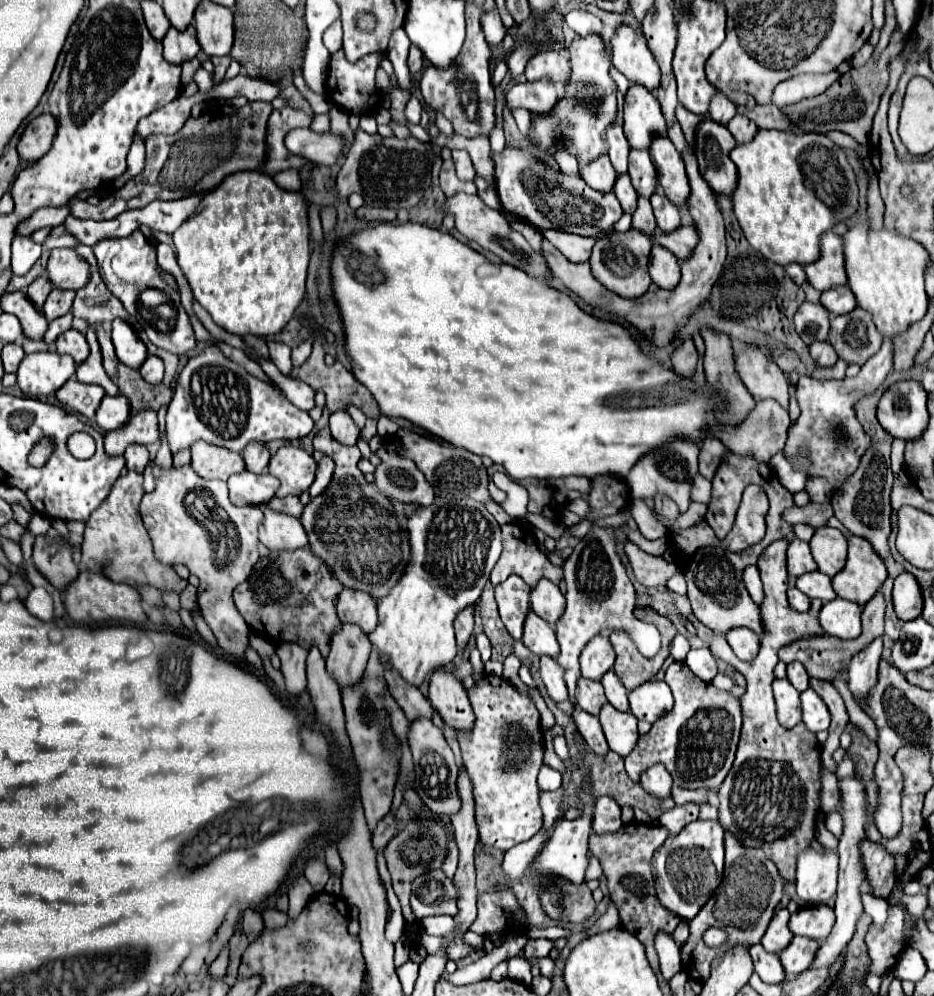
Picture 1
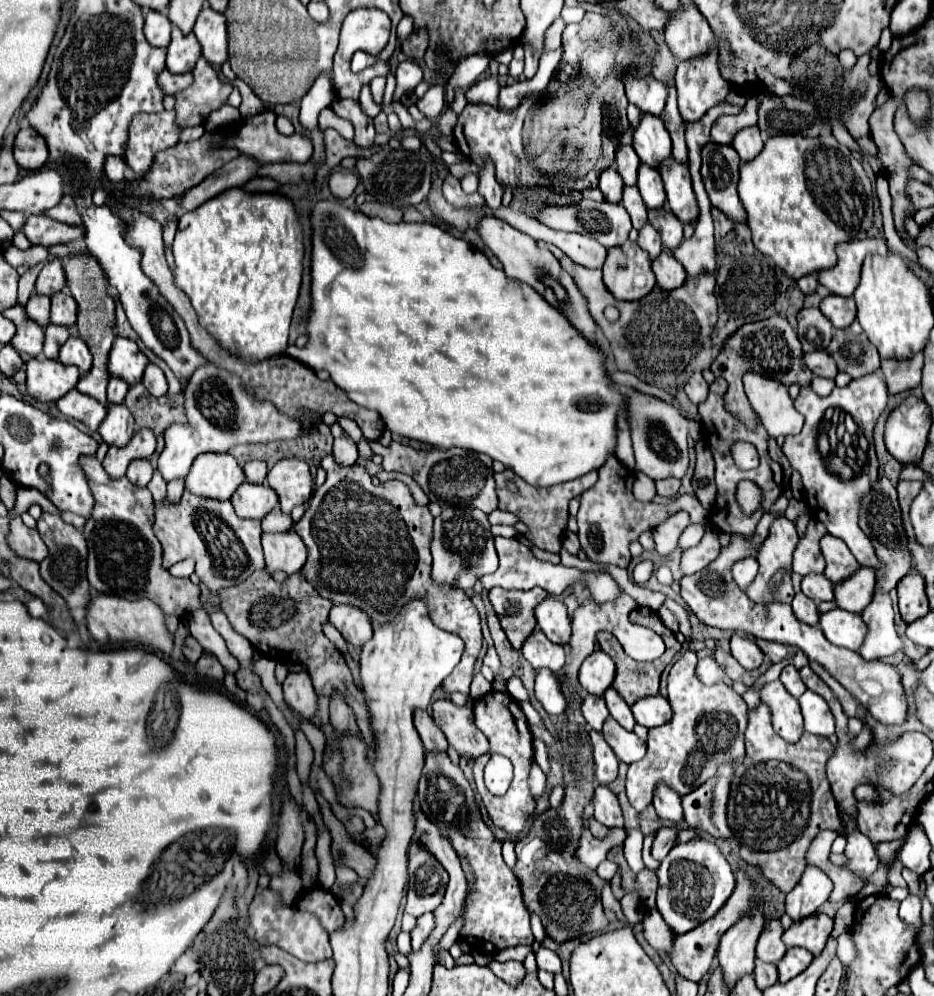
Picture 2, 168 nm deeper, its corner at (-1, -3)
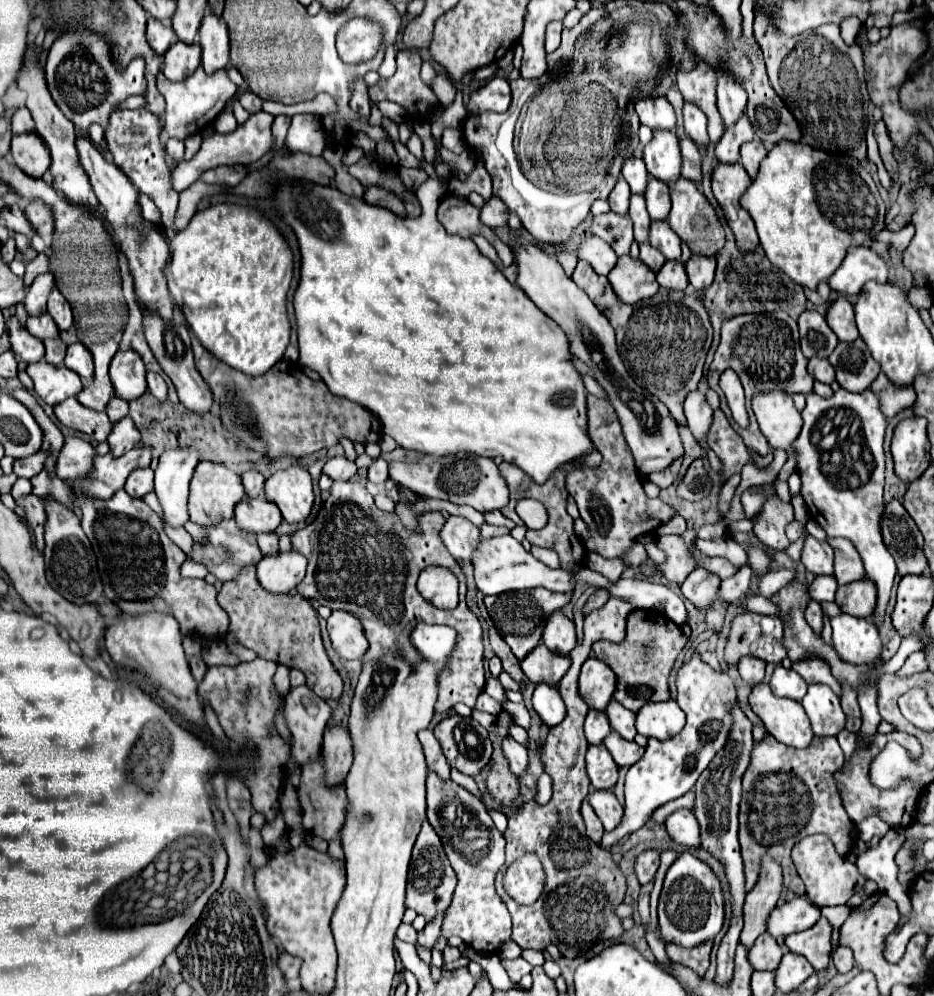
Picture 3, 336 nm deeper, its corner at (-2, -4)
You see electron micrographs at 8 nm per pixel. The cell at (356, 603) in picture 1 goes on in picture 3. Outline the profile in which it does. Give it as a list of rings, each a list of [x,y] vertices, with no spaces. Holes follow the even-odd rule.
[[[332,611],[328,617],[328,633],[336,653],[344,659],[362,659],[368,651],[368,639],[352,613]]]

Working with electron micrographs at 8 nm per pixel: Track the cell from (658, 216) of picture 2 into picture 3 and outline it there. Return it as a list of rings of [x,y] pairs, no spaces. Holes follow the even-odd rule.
[[[652,221],[650,223],[650,245],[662,251],[666,259],[678,261],[680,259],[680,237],[672,231],[668,221]]]

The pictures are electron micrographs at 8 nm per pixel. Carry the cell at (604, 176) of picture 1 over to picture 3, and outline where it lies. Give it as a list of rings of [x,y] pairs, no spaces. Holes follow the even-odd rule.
[[[620,175],[614,189],[612,189],[612,193],[608,195],[610,209],[616,211],[616,213],[628,213],[628,197],[630,197],[630,187],[624,181],[624,177]]]

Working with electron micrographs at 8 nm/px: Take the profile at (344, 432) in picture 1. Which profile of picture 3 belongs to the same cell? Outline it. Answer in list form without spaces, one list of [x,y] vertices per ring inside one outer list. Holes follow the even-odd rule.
[[[332,457],[326,465],[324,465],[324,473],[330,479],[352,479],[356,475],[356,463],[342,457]]]

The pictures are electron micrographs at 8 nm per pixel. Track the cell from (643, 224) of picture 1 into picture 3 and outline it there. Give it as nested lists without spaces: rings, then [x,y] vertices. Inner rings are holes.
[[[648,241],[640,243],[640,261],[644,261],[652,271],[660,271],[660,267],[666,263],[664,255],[658,249],[654,249]]]

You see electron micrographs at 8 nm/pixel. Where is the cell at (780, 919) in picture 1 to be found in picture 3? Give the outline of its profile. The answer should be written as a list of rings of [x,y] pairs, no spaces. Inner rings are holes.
[[[762,933],[754,941],[752,949],[748,951],[748,959],[750,959],[752,967],[758,971],[776,971],[782,955],[784,955],[782,947],[768,933]]]

